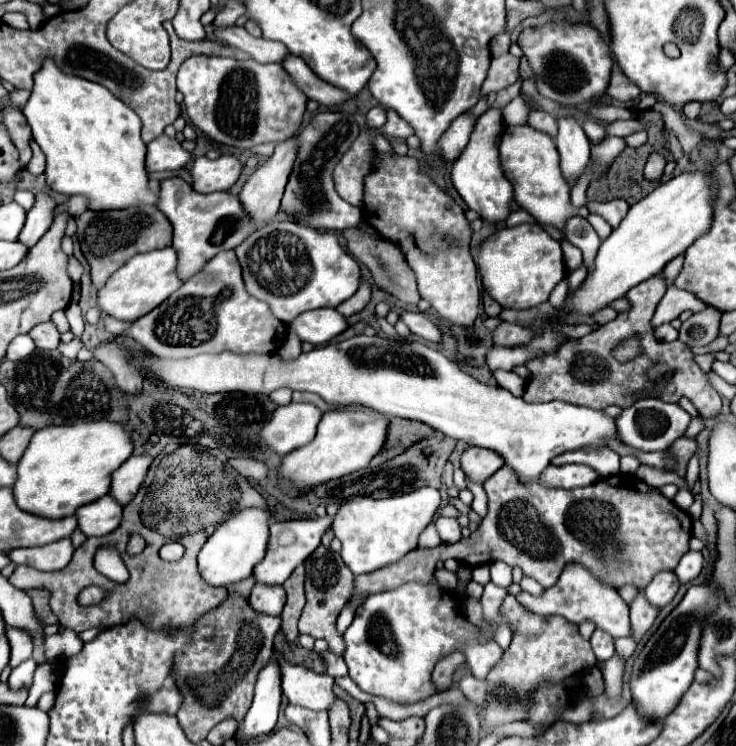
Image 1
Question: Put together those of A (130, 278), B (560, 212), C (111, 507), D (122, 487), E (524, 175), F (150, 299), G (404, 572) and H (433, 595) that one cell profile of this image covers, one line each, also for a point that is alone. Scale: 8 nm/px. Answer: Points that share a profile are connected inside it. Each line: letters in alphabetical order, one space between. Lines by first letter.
A F
B E
C
D
G
H

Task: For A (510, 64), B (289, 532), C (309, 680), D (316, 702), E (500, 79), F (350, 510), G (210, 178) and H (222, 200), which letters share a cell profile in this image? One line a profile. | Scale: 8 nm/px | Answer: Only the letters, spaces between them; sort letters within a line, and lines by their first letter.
A E
B
C D
F
G
H

